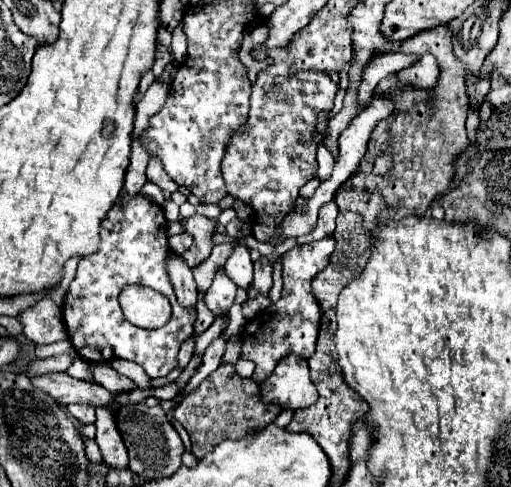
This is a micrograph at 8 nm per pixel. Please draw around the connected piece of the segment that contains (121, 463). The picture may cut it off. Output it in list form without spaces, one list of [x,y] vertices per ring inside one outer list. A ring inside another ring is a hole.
[[[97,410],[97,444],[101,448],[103,460],[109,468],[125,470],[129,466],[129,456],[125,450],[125,444],[121,442],[121,436],[117,434],[117,424],[113,422],[113,414],[109,410]]]

